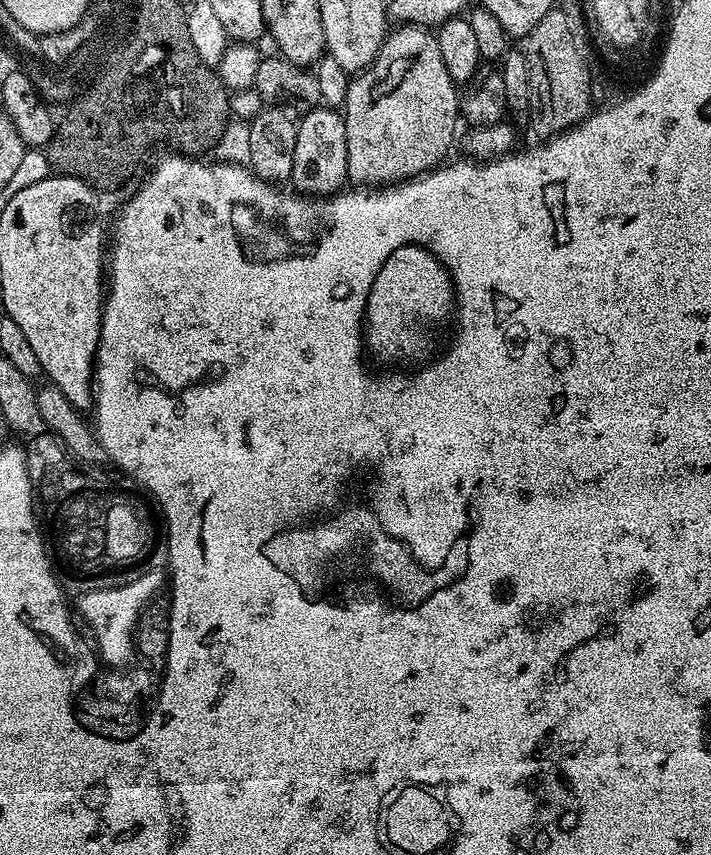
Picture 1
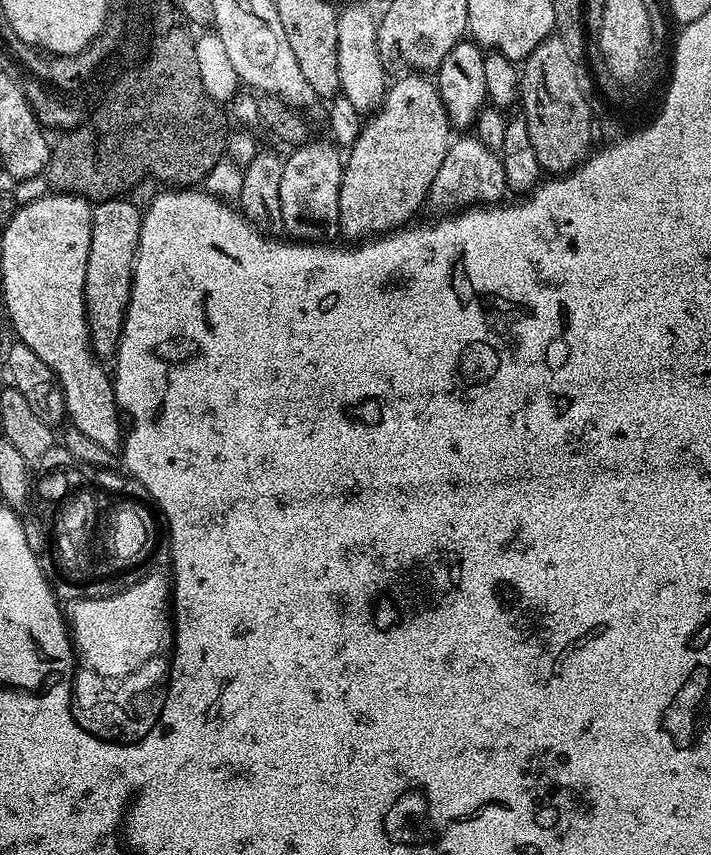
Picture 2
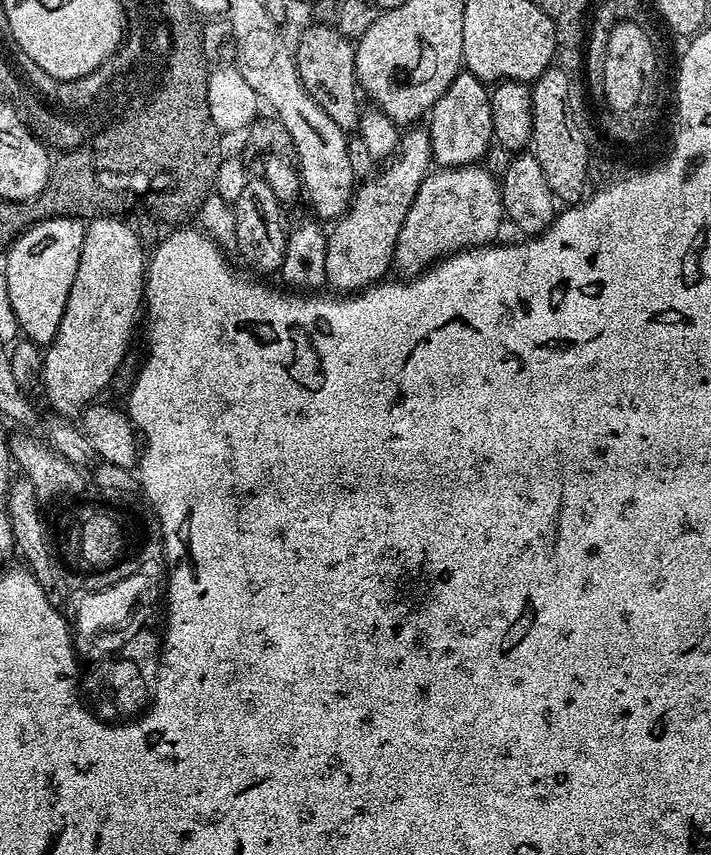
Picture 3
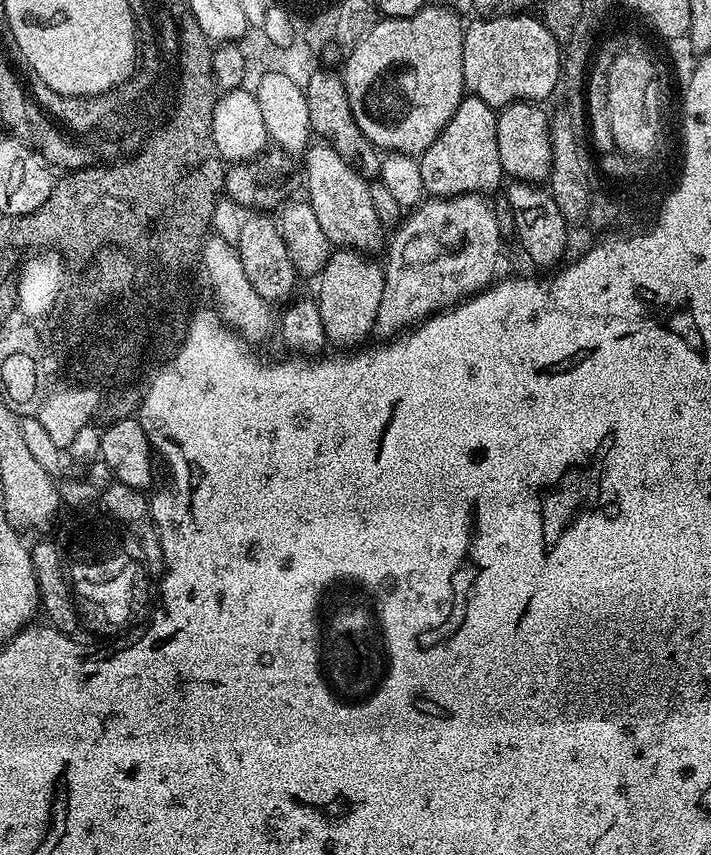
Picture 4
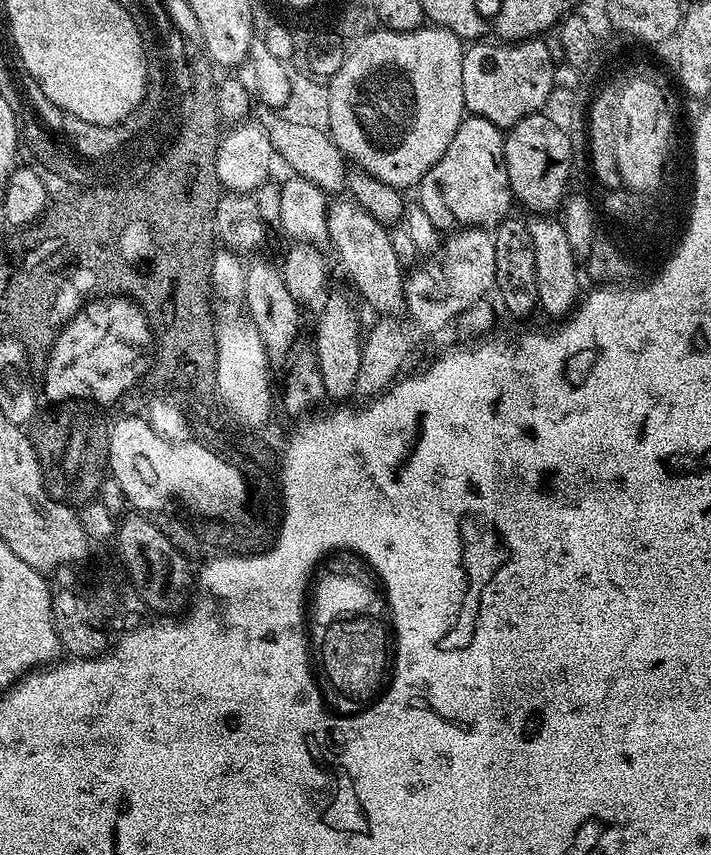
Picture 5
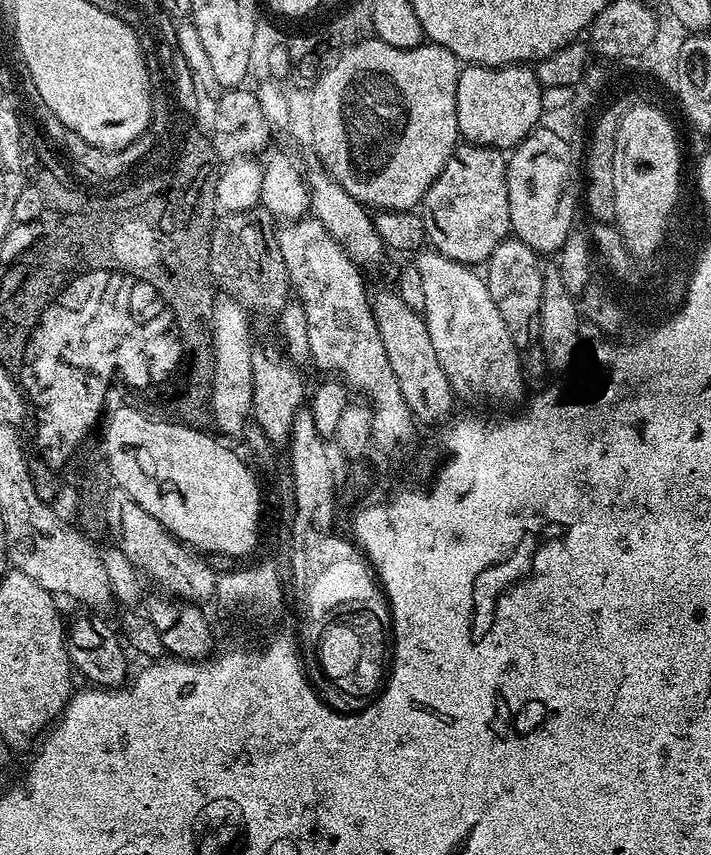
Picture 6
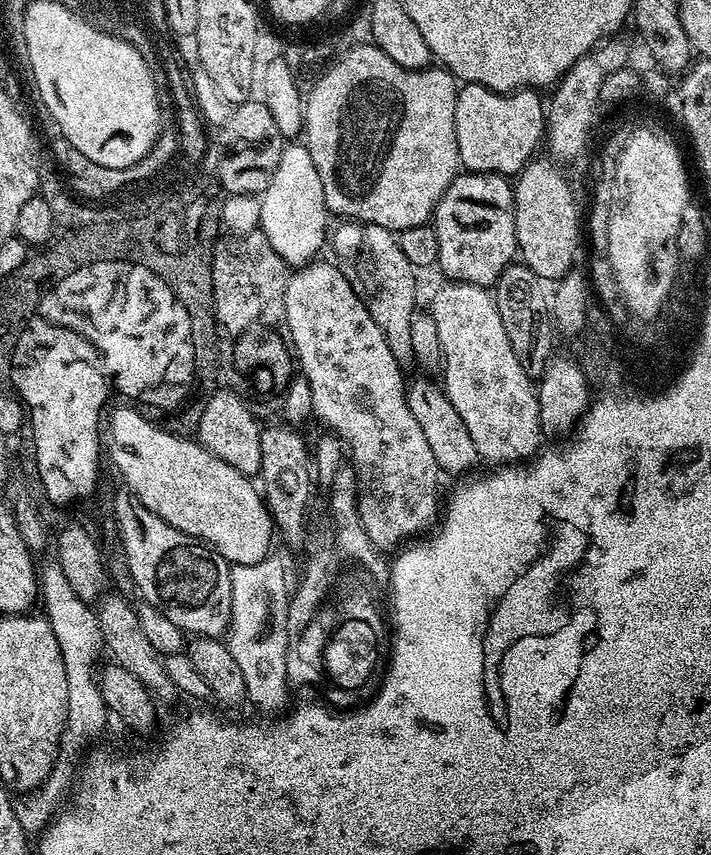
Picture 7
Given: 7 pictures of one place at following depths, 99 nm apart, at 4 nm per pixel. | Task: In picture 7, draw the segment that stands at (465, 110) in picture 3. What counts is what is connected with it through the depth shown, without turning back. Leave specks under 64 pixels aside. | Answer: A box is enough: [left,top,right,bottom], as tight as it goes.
[434,172,517,289]

